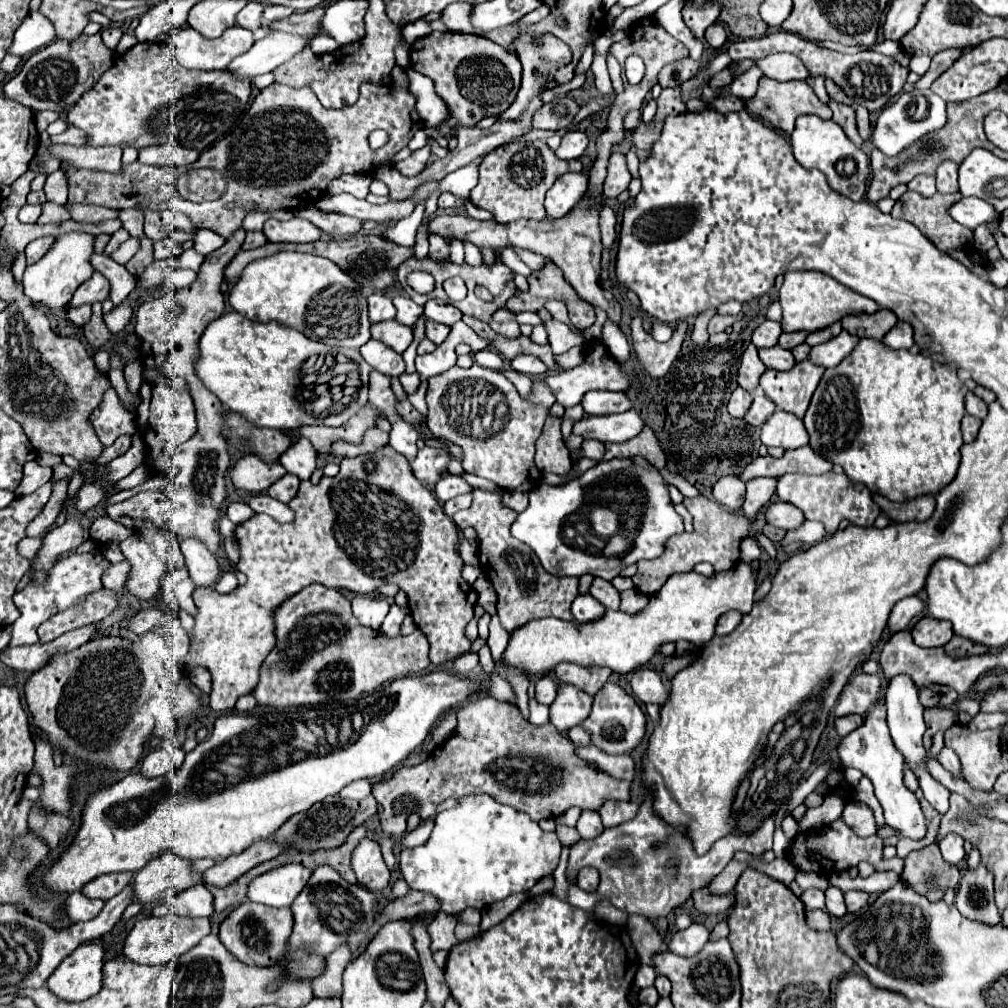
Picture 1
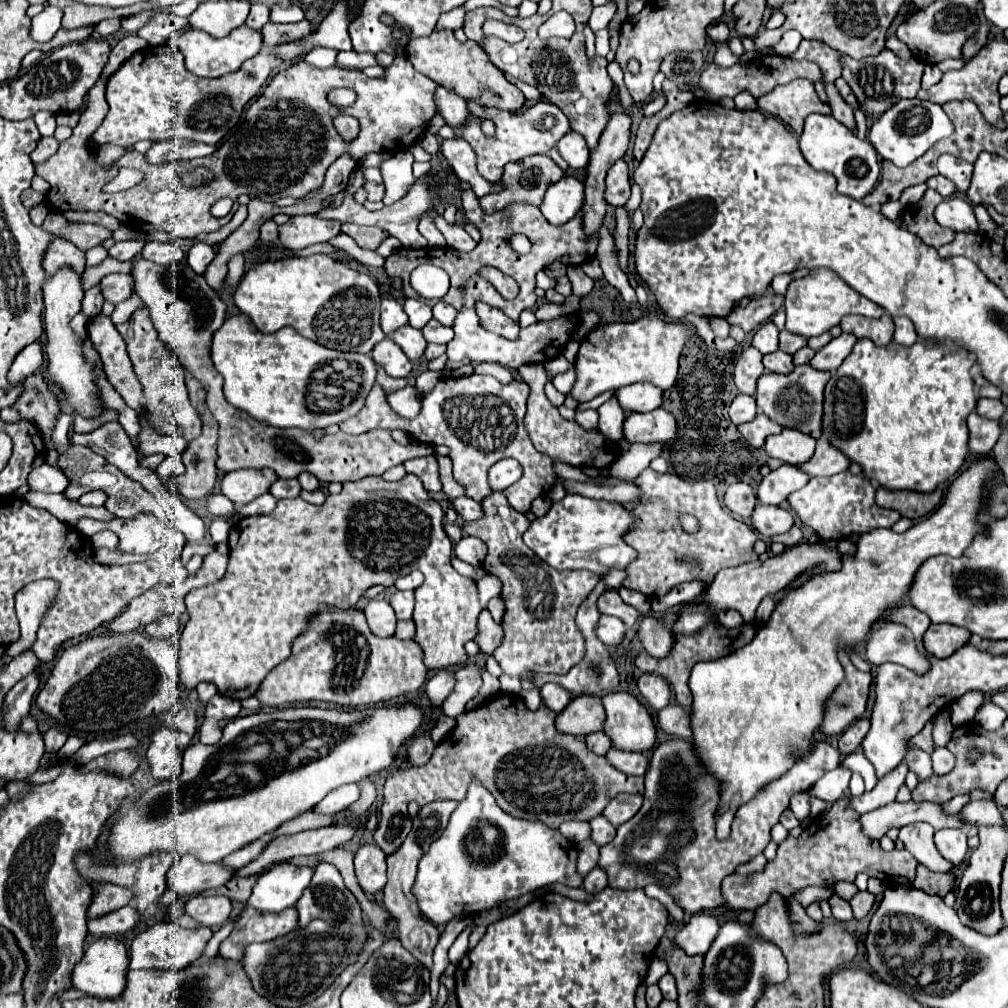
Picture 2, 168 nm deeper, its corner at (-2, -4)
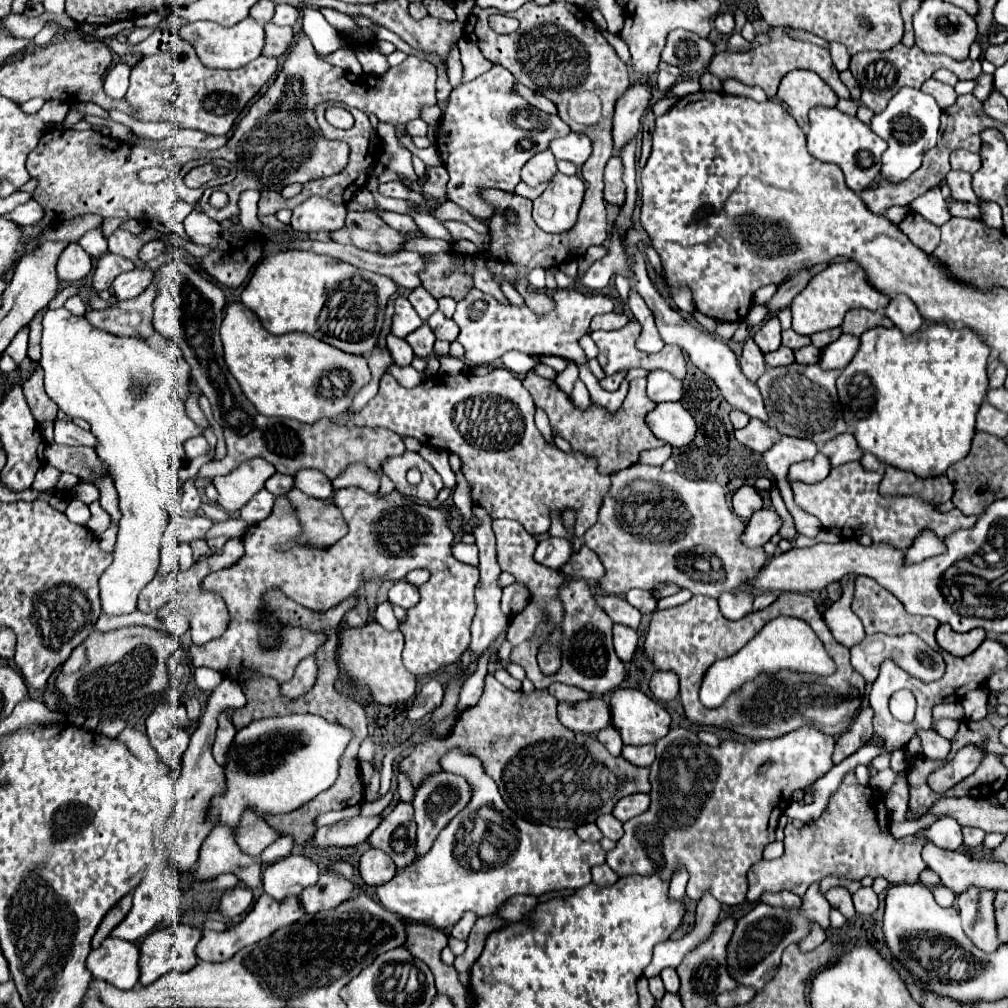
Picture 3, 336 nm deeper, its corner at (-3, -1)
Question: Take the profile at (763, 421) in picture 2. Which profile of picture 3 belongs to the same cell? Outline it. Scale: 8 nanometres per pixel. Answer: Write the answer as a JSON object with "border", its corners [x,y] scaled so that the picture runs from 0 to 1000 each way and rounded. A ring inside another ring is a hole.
{"border":[[[744,416],[744,420],[738,426],[730,426],[728,432],[750,449],[758,449],[774,436],[774,430],[764,420],[754,420],[754,416]]]}

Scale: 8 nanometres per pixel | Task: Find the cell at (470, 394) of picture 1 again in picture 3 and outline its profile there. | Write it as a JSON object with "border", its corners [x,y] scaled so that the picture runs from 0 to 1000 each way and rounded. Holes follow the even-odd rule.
{"border":[[[490,366],[488,370],[474,374],[468,370],[460,372],[427,372],[415,384],[403,386],[393,380],[385,370],[377,374],[377,386],[365,402],[351,412],[349,420],[355,424],[383,424],[395,432],[405,432],[415,436],[419,441],[435,443],[446,447],[458,455],[458,471],[466,481],[466,493],[472,501],[478,501],[490,515],[512,515],[524,529],[542,529],[546,523],[546,507],[560,507],[567,503],[573,507],[569,529],[579,531],[593,515],[593,505],[599,491],[605,485],[605,471],[595,471],[591,459],[581,455],[577,449],[560,449],[552,441],[540,438],[538,430],[530,422],[530,398],[526,390],[518,384],[518,378],[504,366]]]}

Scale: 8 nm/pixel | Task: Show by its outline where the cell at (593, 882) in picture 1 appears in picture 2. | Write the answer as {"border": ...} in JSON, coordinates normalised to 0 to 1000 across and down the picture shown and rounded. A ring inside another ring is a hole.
{"border":[[[594,859],[588,861],[588,863],[580,869],[578,881],[580,881],[584,887],[592,887],[592,885],[596,885],[600,879],[602,879],[602,867],[600,867],[600,863],[596,863]]]}

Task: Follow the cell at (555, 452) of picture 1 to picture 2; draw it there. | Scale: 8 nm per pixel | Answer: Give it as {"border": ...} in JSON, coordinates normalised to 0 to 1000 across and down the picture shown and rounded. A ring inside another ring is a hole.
{"border":[[[519,361],[519,363],[515,363],[515,373],[527,385],[525,395],[523,395],[521,423],[523,423],[523,429],[525,429],[529,442],[535,448],[547,452],[549,456],[557,456],[557,458],[572,462],[572,464],[578,464],[578,462],[602,464],[610,458],[610,454],[614,452],[614,438],[600,435],[594,427],[580,427],[570,417],[561,417],[555,411],[555,407],[545,399],[545,395],[539,389],[541,379],[543,379],[539,361]]]}

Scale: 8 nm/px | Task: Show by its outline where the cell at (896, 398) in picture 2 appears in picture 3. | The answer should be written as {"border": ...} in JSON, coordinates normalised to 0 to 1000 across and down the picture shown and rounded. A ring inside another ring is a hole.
{"border":[[[923,320],[919,328],[909,328],[903,334],[897,334],[889,328],[889,324],[861,326],[853,334],[853,348],[849,350],[849,356],[837,364],[829,378],[837,418],[851,438],[851,443],[865,449],[873,459],[905,467],[915,475],[937,471],[944,459],[950,459],[962,447],[966,416],[980,388],[980,352],[980,342],[958,324],[946,326],[937,320]]]}

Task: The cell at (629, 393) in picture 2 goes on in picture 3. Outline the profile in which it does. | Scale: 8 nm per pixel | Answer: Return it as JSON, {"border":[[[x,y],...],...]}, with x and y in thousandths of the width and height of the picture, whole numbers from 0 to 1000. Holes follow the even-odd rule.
{"border":[[[645,368],[641,378],[643,378],[643,394],[649,400],[675,398],[675,394],[677,394],[677,378],[669,376],[663,368]]]}

